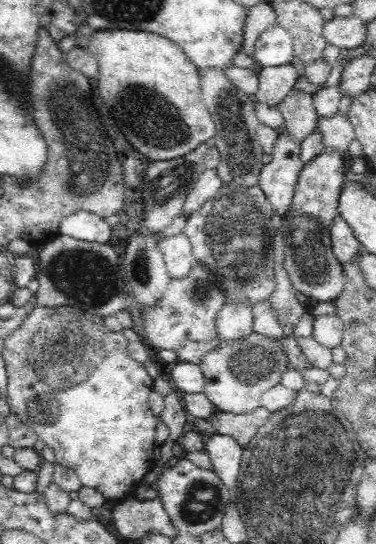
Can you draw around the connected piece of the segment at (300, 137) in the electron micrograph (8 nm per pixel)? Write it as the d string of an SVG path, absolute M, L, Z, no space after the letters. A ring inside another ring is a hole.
M293 87L278 105L285 120L287 135L296 144L301 144L319 123L319 116L313 105L313 95Z

